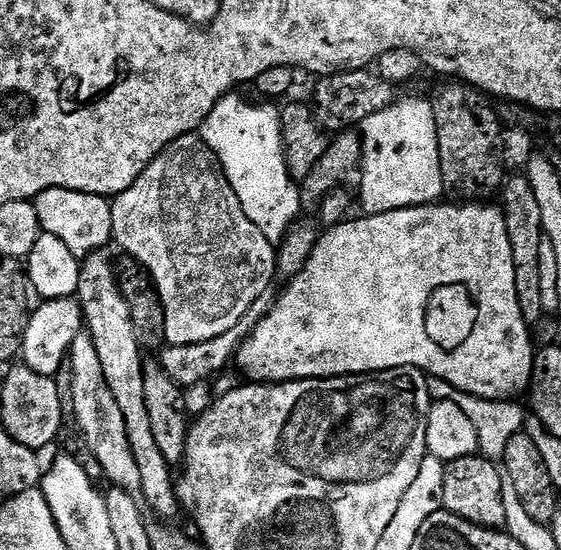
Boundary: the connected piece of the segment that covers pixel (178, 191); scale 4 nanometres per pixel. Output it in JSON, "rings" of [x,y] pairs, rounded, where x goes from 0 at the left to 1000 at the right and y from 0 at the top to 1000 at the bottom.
{"rings":[[[342,242],[308,256],[292,271],[276,291],[223,344],[216,353],[203,356],[198,369],[201,387],[201,435],[226,464],[235,464],[258,491],[269,498],[269,507],[276,513],[276,529],[283,535],[283,551],[291,556],[291,609],[296,622],[308,629],[351,627],[353,624],[374,620],[383,613],[394,613],[398,605],[415,598],[422,584],[442,567],[451,547],[463,540],[485,520],[483,505],[492,505],[492,444],[474,435],[472,425],[458,416],[437,387],[431,385],[430,367],[424,365],[422,351],[410,340],[408,329],[399,324],[396,300],[381,282],[380,271],[367,262],[353,244]]]}

